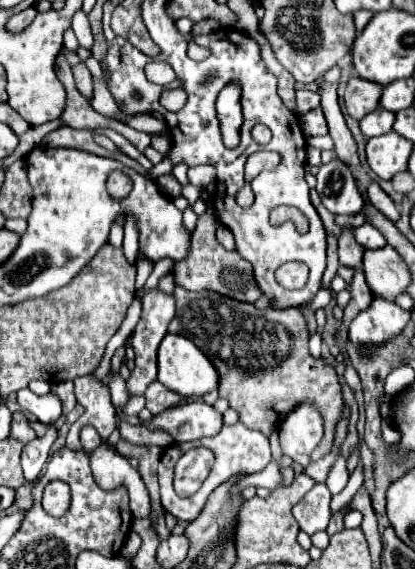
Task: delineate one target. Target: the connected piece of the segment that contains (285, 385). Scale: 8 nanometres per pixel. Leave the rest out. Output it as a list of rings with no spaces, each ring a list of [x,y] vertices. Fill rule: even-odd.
[[[175,287],[175,299],[177,299],[177,315],[169,323],[169,331],[191,339],[213,361],[213,365],[217,365],[217,371],[221,377],[219,395],[227,397],[229,405],[239,411],[243,425],[247,425],[249,429],[259,429],[265,435],[269,435],[271,427],[281,423],[283,417],[287,417],[293,411],[293,407],[301,403],[311,403],[319,407],[325,419],[325,437],[311,453],[311,461],[317,461],[323,455],[331,453],[333,441],[335,441],[335,427],[343,415],[341,385],[337,381],[337,373],[333,367],[309,355],[309,349],[307,349],[309,333],[307,333],[307,325],[299,309],[259,311],[251,303],[243,303],[243,301],[225,297],[213,291],[193,293],[181,287]]]

